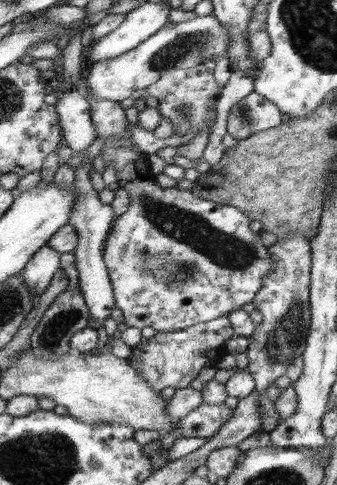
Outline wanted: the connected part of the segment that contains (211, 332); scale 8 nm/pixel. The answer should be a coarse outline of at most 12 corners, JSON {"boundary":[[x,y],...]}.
{"boundary":[[229,315],[144,337],[128,361],[157,390],[190,387],[236,337]]}

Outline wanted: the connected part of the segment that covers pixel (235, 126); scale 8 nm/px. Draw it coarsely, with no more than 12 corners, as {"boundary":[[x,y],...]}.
{"boundary":[[256,91],[236,102],[227,133],[238,141],[283,124]]}

